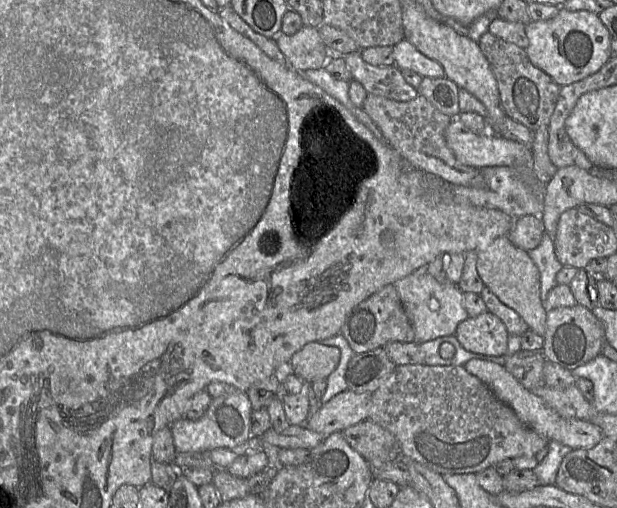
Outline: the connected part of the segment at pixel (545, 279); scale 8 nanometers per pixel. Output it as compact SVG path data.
M544 234L538 247L527 252L540 274L540 299L544 303L557 284L556 275L563 268L555 255L553 240Z

